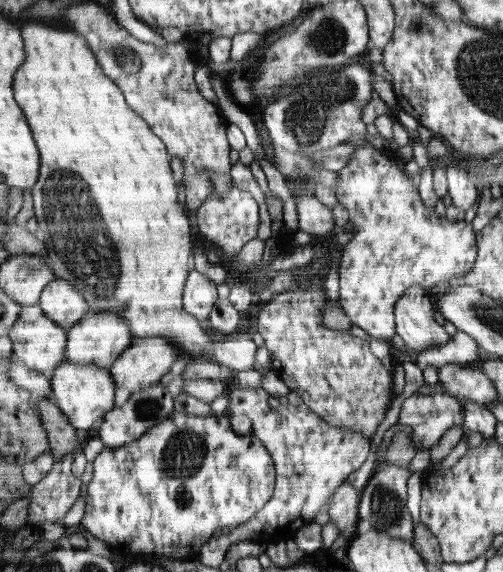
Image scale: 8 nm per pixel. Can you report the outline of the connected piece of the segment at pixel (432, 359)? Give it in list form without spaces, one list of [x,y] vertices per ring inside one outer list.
[[[457,331],[450,339],[449,345],[432,348],[427,355],[424,352],[416,352],[416,357],[415,364],[424,371],[428,365],[438,370],[448,363],[464,365],[478,357],[483,357],[483,353],[473,337],[464,331]]]

